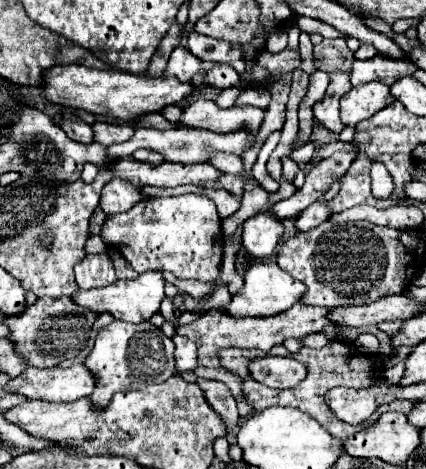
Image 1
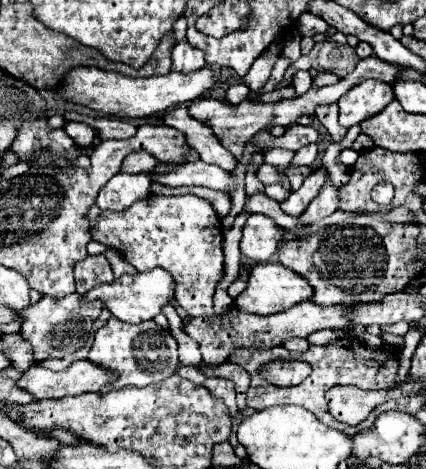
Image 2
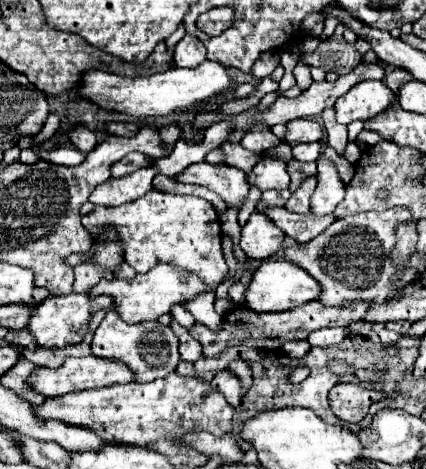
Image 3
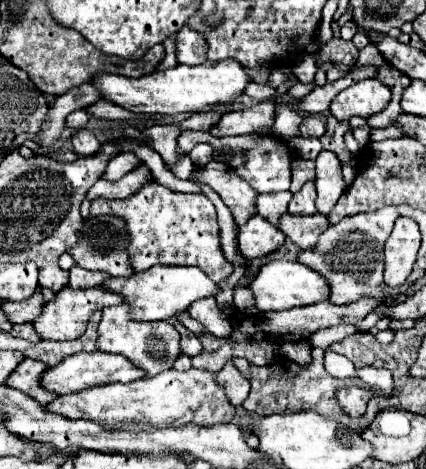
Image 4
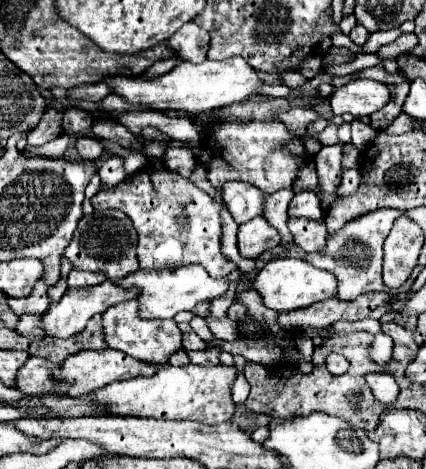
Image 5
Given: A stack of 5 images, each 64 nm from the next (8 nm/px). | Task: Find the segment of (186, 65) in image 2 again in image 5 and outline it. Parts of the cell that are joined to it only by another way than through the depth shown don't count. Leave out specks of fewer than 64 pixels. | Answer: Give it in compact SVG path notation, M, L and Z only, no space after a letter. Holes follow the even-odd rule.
M194 22L184 24L170 40L170 48L176 52L176 56L180 60L186 62L204 62L206 60L206 52L208 52L208 42L210 36L204 28L200 28Z

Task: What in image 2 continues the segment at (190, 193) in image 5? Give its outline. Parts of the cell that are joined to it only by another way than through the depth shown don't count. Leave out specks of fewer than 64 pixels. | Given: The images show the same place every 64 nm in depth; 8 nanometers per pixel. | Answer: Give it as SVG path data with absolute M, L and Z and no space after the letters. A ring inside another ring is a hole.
M194 194L148 196L144 200L138 200L124 212L104 210L98 222L94 224L94 228L90 228L90 234L94 240L106 244L108 248L118 250L126 258L126 262L130 262L138 272L148 272L152 268L164 268L166 272L172 272L172 278L176 280L174 296L178 304L190 316L212 316L214 314L214 310L210 310L210 298L214 296L214 290L224 276L224 254L222 254L222 224L208 200L202 200Z

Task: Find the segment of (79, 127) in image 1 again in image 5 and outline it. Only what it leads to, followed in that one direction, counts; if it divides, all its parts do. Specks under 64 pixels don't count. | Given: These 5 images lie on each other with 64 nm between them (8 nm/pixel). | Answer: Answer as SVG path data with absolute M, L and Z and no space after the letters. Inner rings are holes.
M90 136L78 138L78 140L76 140L76 150L78 150L78 154L80 154L84 160L90 160L90 162L100 160L100 156L102 156L102 152L104 152L100 140L90 138Z

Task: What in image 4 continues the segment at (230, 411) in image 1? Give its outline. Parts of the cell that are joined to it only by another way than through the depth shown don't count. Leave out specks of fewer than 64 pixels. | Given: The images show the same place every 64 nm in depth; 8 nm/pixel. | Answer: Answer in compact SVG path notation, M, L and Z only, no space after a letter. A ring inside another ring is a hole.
M228 362L216 376L216 384L220 384L224 390L226 390L226 396L228 400L234 404L234 406L240 406L248 392L250 392L250 382L234 368L232 362Z

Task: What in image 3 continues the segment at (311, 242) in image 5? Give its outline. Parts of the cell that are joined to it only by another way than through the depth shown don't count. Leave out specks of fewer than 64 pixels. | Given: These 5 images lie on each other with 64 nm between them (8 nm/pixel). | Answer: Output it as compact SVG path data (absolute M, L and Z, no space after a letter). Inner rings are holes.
M258 202L256 210L268 214L272 218L272 222L288 236L292 236L296 242L306 244L308 240L312 240L314 236L318 236L320 232L324 232L334 220L336 216L322 216L316 218L312 214L290 214L286 208L278 208L278 206L268 206L266 202Z

